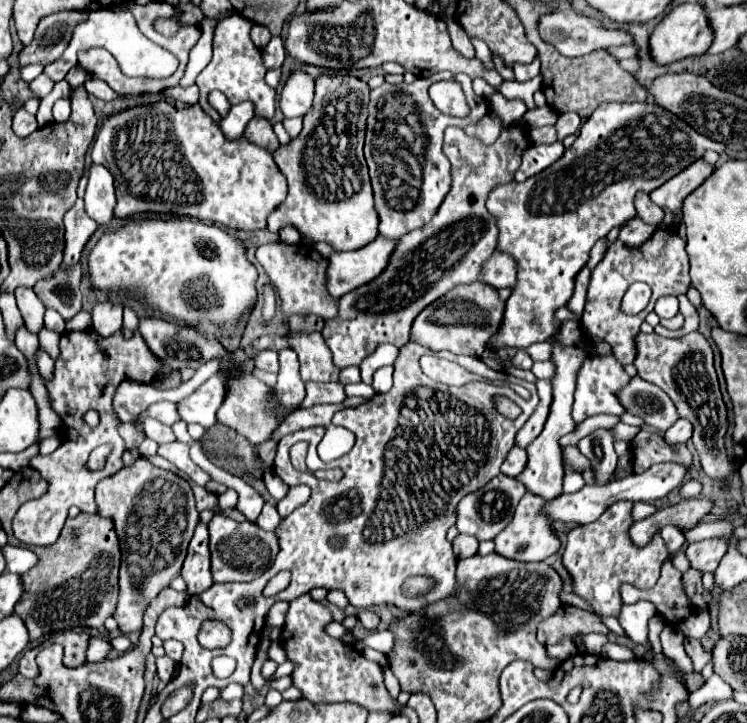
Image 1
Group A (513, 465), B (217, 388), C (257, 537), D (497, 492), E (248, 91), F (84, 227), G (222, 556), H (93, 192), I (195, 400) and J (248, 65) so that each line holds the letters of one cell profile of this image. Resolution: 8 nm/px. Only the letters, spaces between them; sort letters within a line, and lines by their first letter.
A
B I
C G
D
E J
F
H

